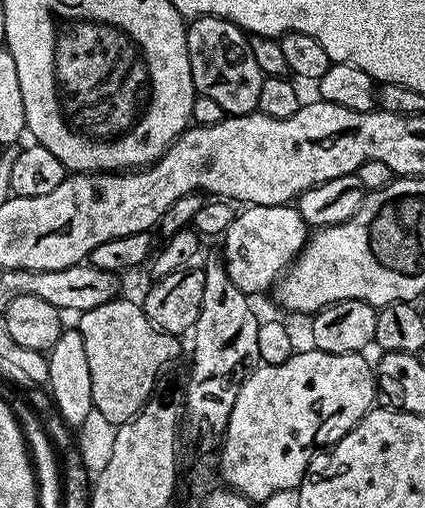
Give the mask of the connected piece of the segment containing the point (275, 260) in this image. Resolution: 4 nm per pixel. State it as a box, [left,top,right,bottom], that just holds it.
[222,205,310,296]

